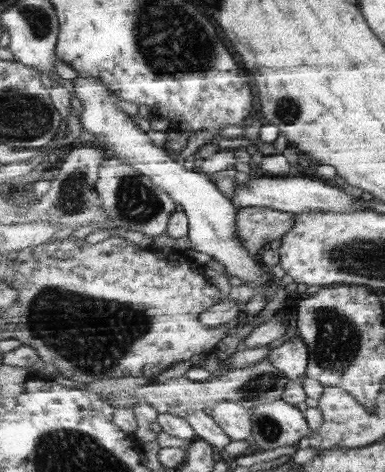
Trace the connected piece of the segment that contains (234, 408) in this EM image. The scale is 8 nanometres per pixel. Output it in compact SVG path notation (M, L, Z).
M222 401L210 410L210 414L234 441L252 440L252 410L244 409L238 402Z

